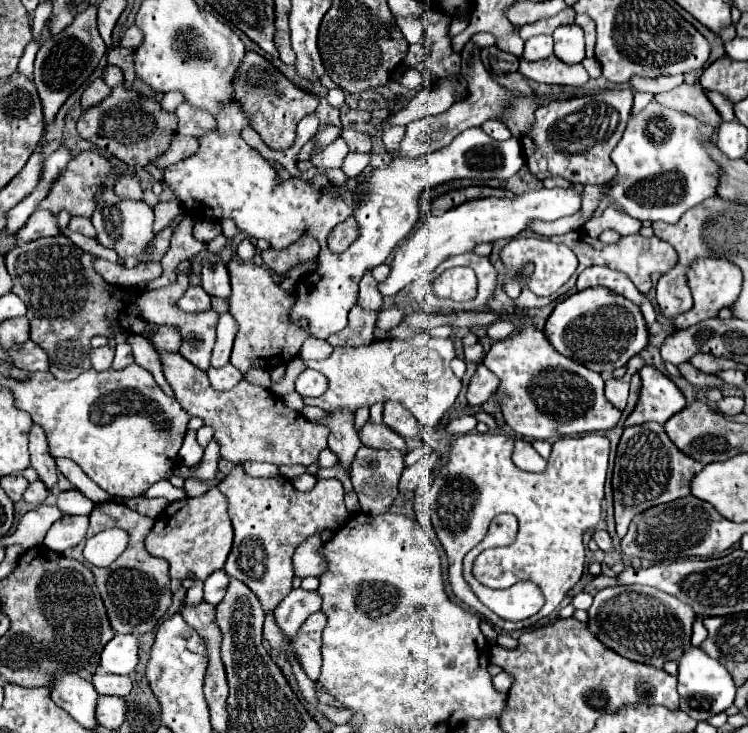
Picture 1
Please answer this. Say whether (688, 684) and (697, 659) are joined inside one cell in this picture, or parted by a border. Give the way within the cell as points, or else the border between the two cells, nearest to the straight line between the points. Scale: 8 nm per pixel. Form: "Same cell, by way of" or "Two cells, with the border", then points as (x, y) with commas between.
Same cell, by way of (693, 683)

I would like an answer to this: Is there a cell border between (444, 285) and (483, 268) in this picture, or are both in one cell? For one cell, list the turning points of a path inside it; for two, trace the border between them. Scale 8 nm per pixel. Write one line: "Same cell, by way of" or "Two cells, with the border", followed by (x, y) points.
Two cells, with the border (436, 277), (439, 277), (444, 271), (457, 266), (472, 268), (477, 277), (477, 297), (473, 301), (467, 302)

